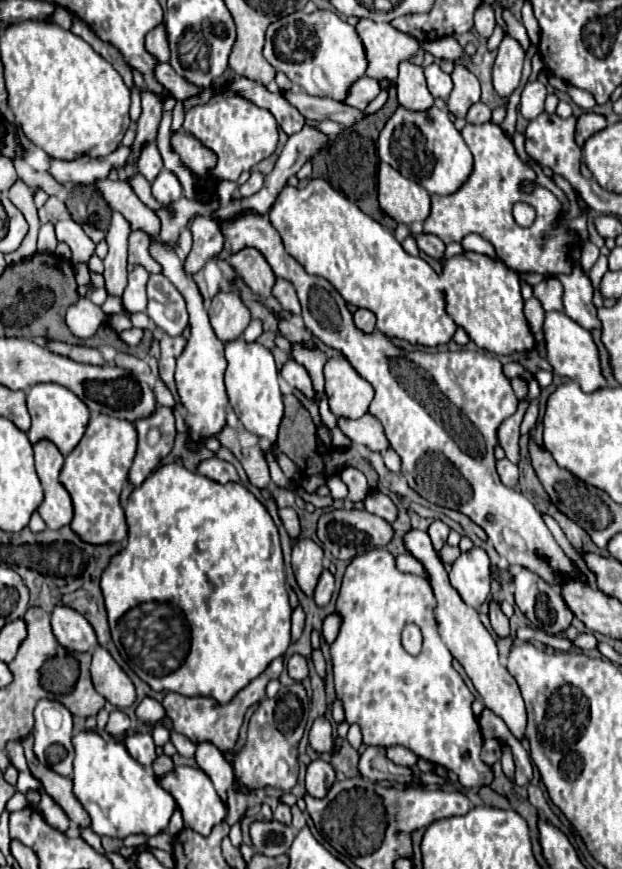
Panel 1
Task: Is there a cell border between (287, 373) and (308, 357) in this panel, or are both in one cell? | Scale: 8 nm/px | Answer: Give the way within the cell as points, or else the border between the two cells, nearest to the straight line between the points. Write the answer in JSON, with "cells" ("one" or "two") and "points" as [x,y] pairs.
{"cells":"two","points":[[289,359],[299,362],[306,368],[312,379],[314,390],[317,392],[318,400]]}

